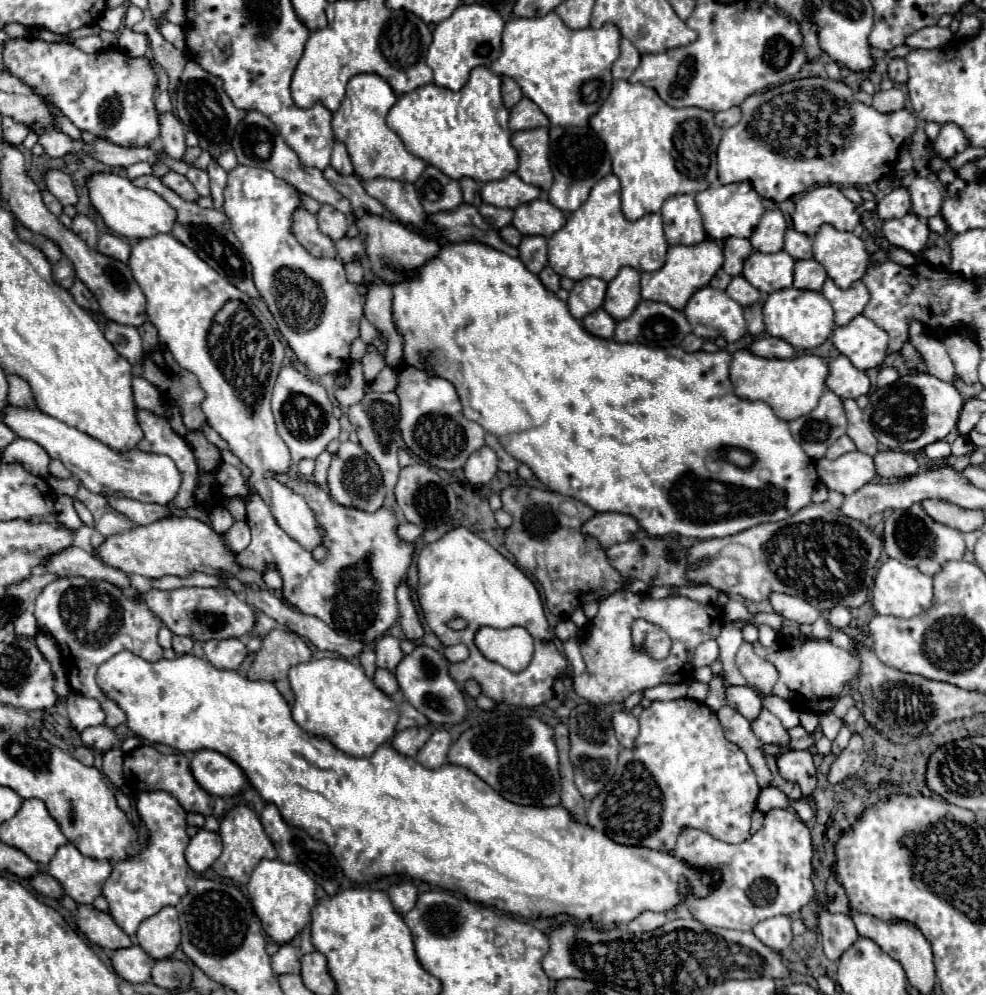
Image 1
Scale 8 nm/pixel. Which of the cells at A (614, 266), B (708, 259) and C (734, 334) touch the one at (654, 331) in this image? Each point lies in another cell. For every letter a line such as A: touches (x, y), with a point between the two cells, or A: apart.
A: apart
B: touches (663, 303)
C: touches (688, 321)

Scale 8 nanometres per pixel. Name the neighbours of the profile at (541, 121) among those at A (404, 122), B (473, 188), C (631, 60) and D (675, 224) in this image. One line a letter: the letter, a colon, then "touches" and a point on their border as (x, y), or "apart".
A: touches (508, 123)
B: apart
C: apart
D: apart

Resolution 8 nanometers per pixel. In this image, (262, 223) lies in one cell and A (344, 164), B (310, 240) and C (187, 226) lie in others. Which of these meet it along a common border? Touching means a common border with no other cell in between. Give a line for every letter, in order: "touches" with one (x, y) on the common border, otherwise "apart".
A: apart
B: touches (300, 243)
C: touches (243, 252)

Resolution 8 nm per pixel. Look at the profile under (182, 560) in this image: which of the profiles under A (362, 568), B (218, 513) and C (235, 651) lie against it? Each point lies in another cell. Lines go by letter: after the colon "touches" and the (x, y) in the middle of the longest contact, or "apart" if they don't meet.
A: touches (238, 561)
B: touches (215, 529)
C: apart

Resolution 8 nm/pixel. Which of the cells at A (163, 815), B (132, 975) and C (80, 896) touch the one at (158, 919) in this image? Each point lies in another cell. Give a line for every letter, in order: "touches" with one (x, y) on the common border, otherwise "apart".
A: touches (152, 915)
B: touches (144, 951)
C: apart

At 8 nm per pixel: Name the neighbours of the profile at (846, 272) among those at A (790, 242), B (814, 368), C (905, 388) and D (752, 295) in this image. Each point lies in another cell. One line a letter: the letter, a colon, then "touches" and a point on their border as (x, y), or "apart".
A: touches (812, 247)
B: apart
C: apart
D: apart

